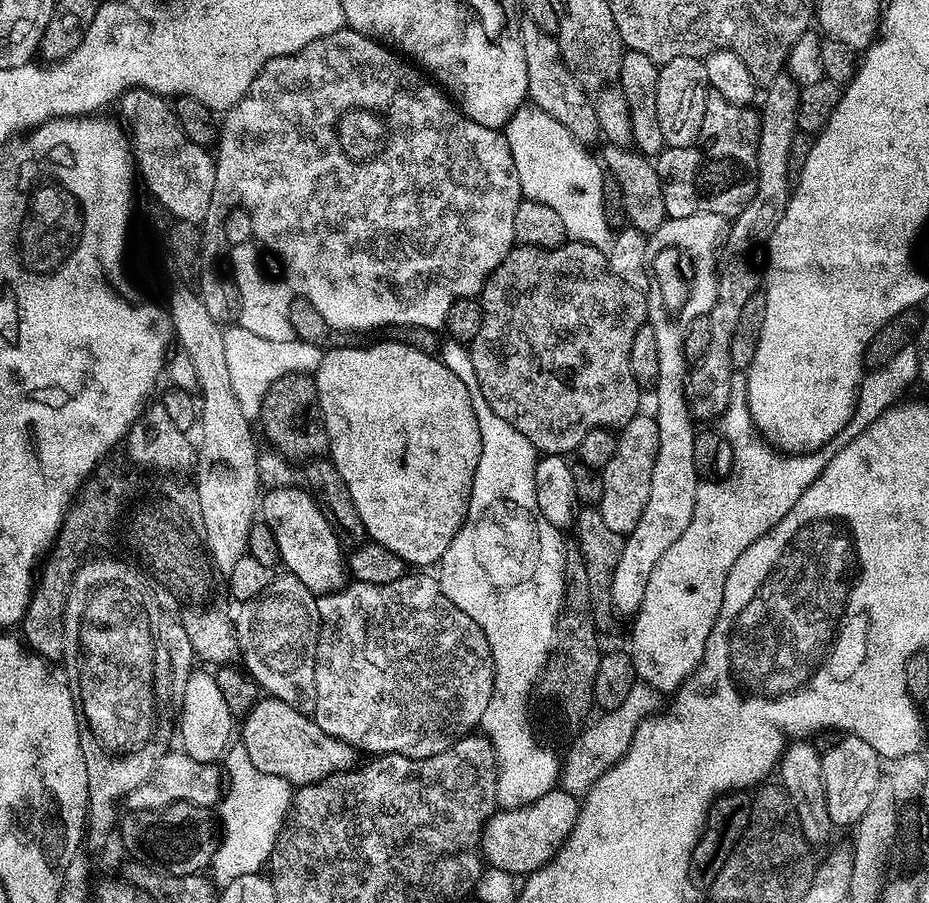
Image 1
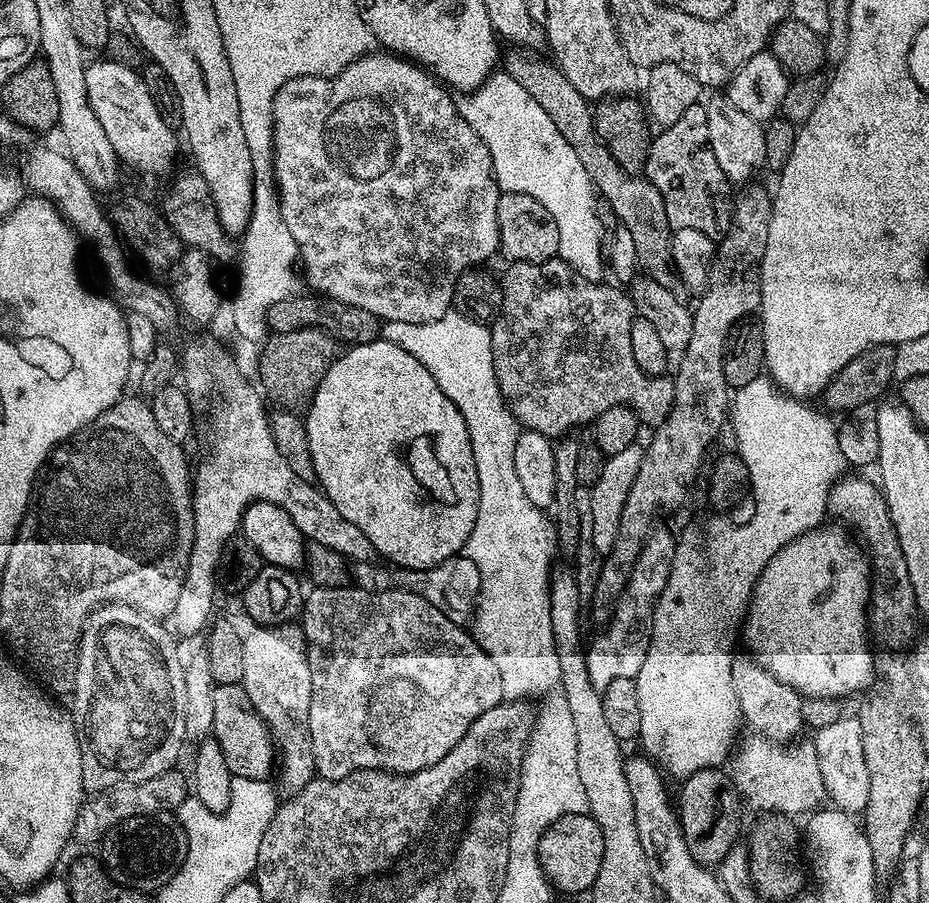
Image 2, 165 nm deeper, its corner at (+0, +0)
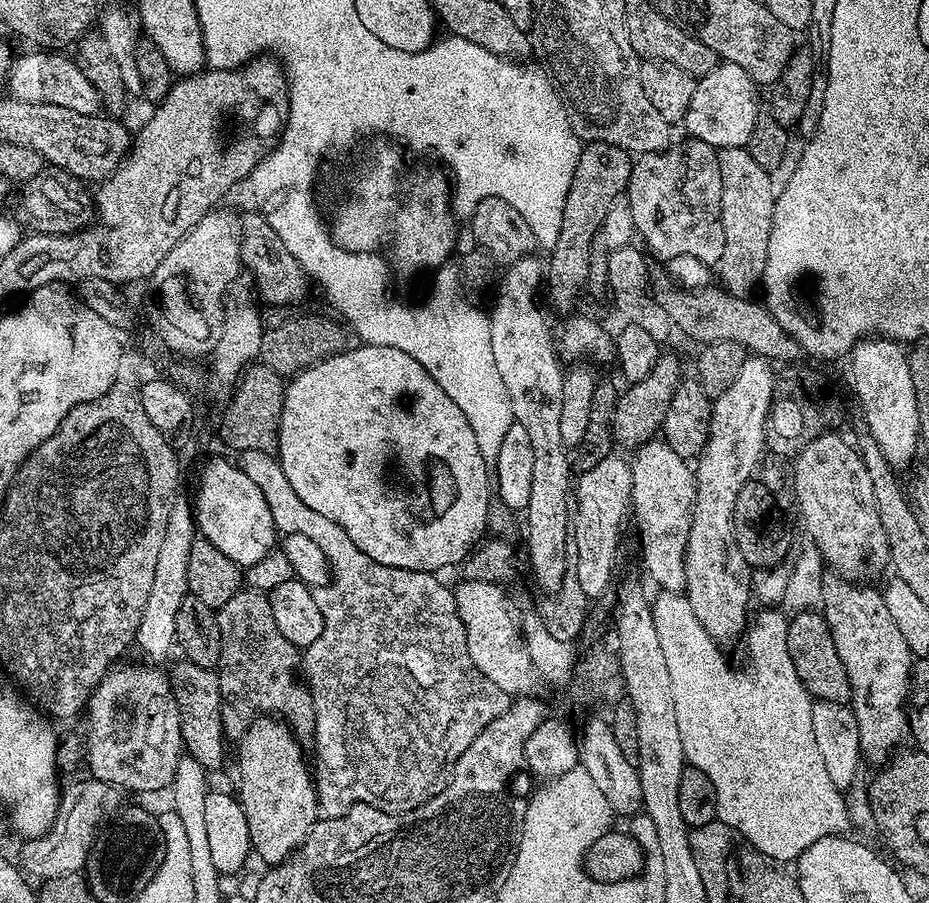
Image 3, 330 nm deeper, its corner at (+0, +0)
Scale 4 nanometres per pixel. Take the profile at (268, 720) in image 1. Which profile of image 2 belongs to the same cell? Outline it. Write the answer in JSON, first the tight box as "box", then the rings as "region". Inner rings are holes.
{"box":[211,684,278,780],"region":[[[218,684],[214,689],[214,722],[211,735],[226,758],[233,776],[251,780],[268,780],[278,764],[278,753],[264,719],[254,710],[254,702],[246,694],[243,684]]]}

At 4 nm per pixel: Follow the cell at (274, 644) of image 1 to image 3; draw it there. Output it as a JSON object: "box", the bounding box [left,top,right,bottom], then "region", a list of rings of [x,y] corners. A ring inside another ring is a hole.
{"box":[238,714,318,865],"region":[[[265,714],[252,721],[238,741],[240,747],[240,792],[238,799],[246,814],[246,826],[250,826],[252,852],[265,860],[265,865],[283,864],[293,852],[303,845],[304,839],[316,825],[318,801],[316,781],[310,771],[310,764],[304,761],[301,741],[297,740],[291,728],[279,718]]]}

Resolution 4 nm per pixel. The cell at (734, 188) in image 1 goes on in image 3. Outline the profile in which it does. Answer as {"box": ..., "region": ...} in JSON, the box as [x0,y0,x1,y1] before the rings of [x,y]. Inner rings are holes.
{"box":[626,138,726,266],"region":[[[684,138],[681,144],[673,143],[662,152],[648,152],[633,163],[626,199],[634,214],[636,236],[648,243],[647,251],[657,256],[657,261],[667,262],[678,254],[690,254],[709,266],[719,265],[726,234],[722,234],[722,170],[717,149],[706,142]]]}

